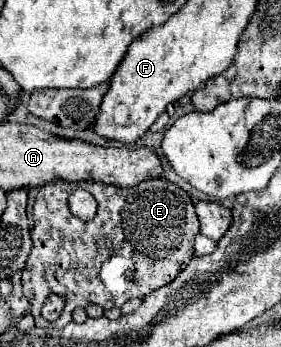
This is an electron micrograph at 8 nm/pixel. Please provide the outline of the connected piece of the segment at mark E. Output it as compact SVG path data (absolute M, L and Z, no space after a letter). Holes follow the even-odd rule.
M53 180L43 184L33 204L33 228L31 228L33 248L23 268L23 294L33 306L31 314L35 318L35 326L63 328L73 320L71 314L77 306L87 308L89 304L99 304L103 310L111 310L121 308L133 296L143 298L149 292L159 290L161 286L169 284L189 264L189 260L193 258L193 242L197 234L199 234L199 220L191 196L169 180L145 180L133 188L107 186L91 180L87 182ZM75 188L91 192L99 204L97 216L89 222L83 222L69 212L67 198ZM49 294L59 294L67 300L63 314L55 322L49 322L41 316L43 302L47 300Z

